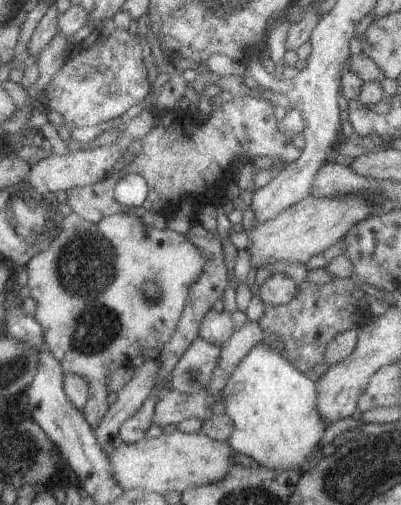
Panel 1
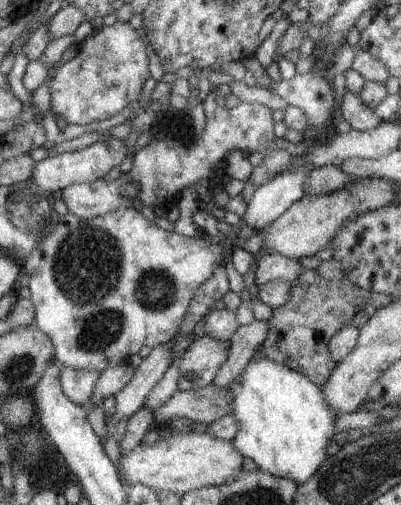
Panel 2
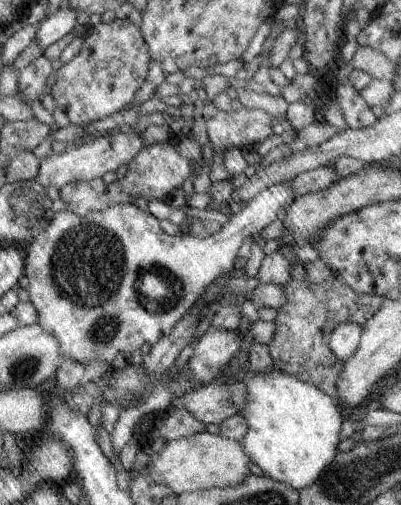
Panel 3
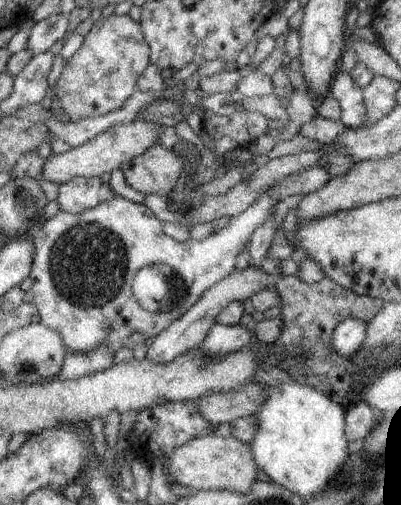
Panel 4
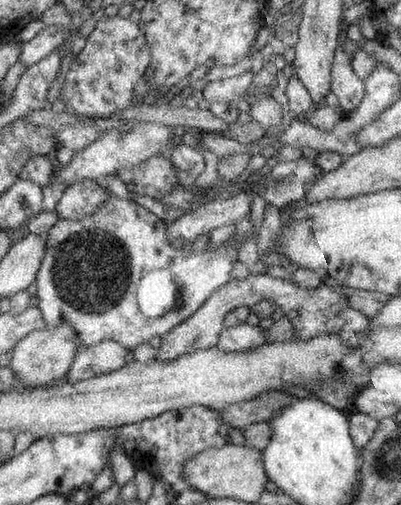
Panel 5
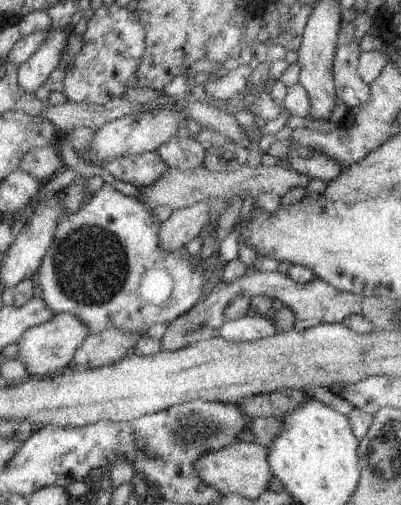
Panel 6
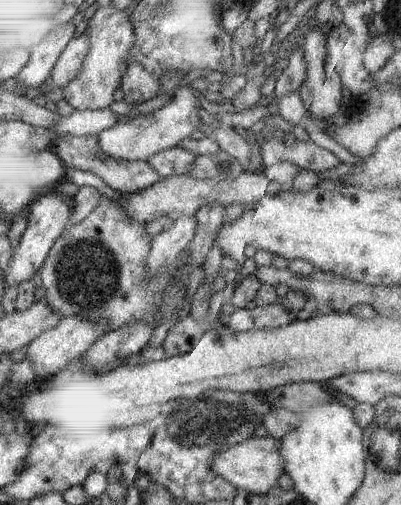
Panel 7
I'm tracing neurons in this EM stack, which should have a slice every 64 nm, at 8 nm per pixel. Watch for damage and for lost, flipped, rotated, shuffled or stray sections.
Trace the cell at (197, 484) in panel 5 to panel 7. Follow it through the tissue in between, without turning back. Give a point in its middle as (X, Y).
(256, 464)

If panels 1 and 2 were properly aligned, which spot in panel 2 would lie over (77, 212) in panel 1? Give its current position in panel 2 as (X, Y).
(77, 212)

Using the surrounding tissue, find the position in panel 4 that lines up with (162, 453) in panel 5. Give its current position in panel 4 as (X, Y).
(160, 447)

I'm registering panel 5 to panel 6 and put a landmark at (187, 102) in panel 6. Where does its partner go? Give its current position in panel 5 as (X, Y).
(189, 108)

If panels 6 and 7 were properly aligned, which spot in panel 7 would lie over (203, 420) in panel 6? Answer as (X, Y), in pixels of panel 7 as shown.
(207, 411)

